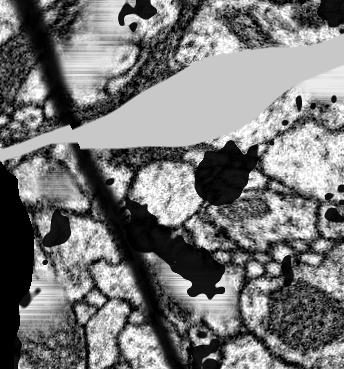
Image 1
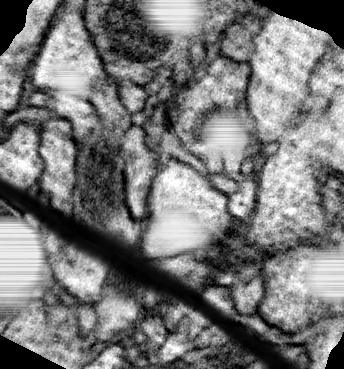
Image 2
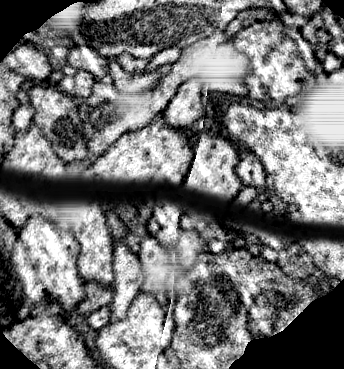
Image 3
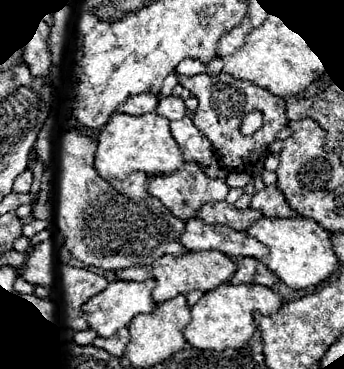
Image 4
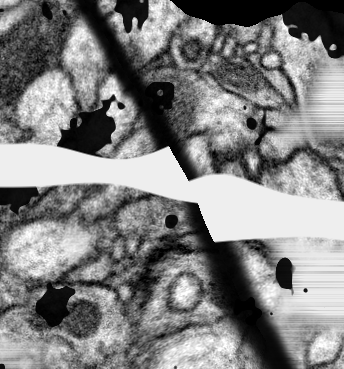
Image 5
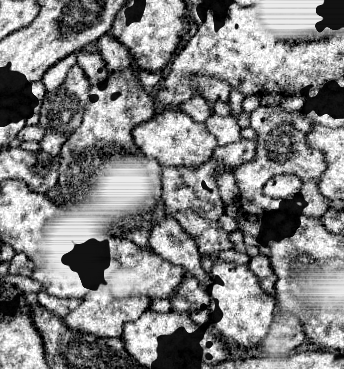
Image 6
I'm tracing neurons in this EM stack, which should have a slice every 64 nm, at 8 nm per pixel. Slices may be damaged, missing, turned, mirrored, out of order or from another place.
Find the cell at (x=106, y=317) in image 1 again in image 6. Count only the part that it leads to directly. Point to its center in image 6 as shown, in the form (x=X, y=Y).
(x=101, y=314)

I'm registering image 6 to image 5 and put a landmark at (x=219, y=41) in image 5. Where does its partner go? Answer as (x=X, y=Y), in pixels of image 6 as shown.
(x=23, y=144)

